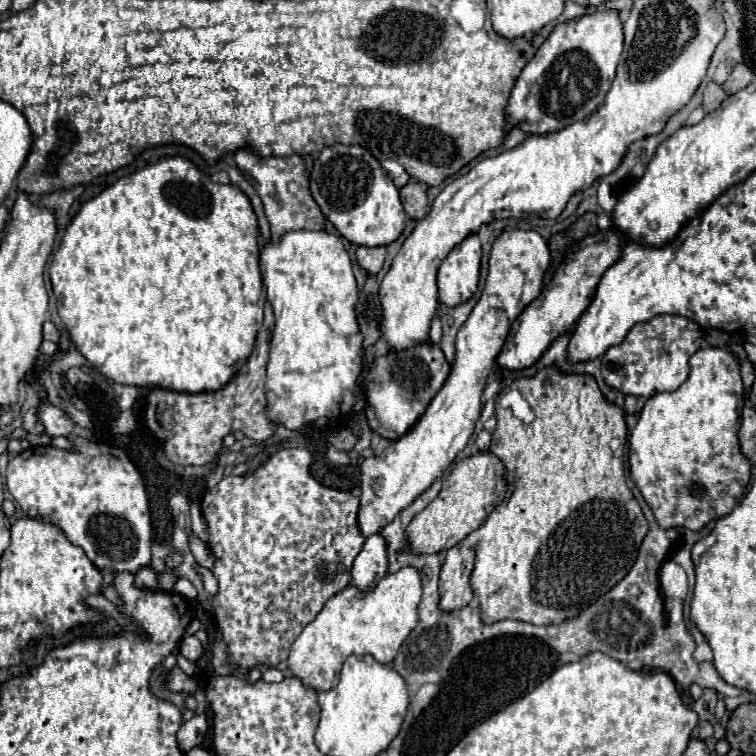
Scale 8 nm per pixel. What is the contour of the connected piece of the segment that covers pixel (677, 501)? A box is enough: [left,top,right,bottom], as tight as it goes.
[629,347,751,531]

